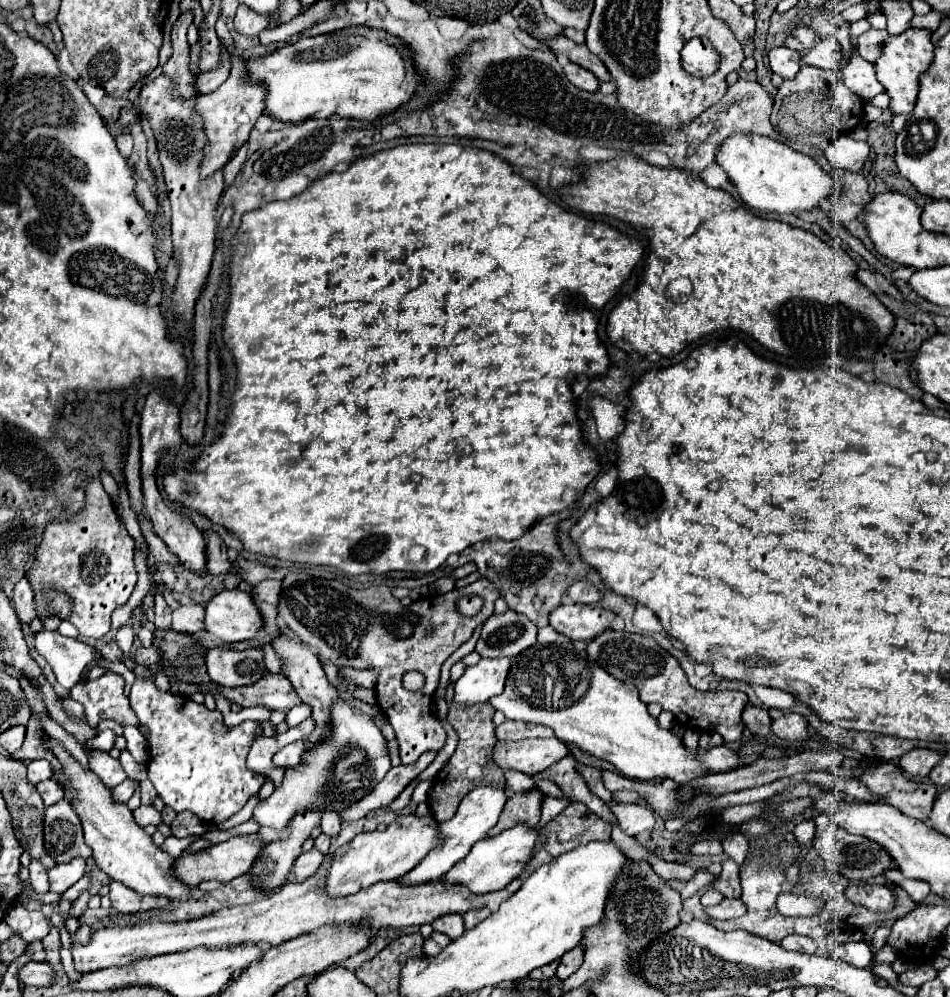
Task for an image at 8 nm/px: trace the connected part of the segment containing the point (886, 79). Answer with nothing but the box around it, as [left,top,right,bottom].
[876,29,934,115]

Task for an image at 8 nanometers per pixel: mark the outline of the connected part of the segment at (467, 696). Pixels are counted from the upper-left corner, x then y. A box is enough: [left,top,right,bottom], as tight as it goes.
[454,659,512,705]

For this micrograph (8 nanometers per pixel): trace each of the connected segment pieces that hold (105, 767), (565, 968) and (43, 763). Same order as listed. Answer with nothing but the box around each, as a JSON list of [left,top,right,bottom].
[[90,751,122,789],[556,945,584,981],[28,759,54,785]]

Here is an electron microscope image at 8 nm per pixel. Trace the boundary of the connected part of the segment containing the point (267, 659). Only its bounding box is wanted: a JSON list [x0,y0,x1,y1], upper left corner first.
[260,645,280,673]

